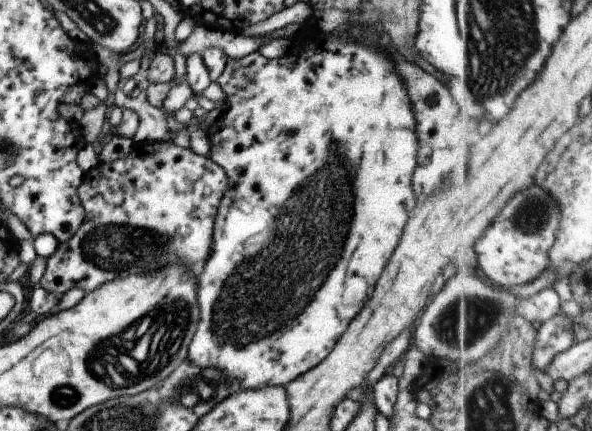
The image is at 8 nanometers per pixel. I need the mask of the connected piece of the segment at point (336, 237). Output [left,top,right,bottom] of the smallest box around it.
[189,32,419,391]

